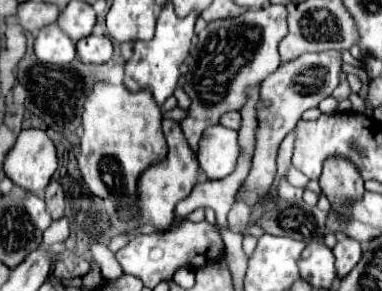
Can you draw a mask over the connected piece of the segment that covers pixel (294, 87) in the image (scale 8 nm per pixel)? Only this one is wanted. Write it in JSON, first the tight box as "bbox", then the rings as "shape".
{"bbox":[236,52,342,206],"shape":[[[318,52],[318,54],[304,54],[292,62],[280,64],[280,68],[270,74],[260,86],[260,102],[258,102],[258,134],[256,134],[256,154],[252,162],[252,170],[244,184],[240,186],[236,200],[244,200],[248,206],[254,206],[260,196],[266,194],[270,188],[274,174],[276,174],[276,156],[278,146],[284,136],[296,126],[300,116],[308,108],[316,108],[324,98],[328,98],[340,82],[342,72],[342,54],[340,52]]]}

